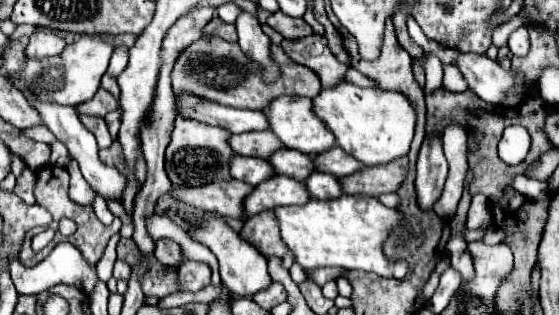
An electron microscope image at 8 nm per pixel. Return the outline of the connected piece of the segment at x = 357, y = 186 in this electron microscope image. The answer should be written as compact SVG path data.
M407 156L389 162L387 166L371 166L357 174L339 178L345 194L363 194L363 196L381 196L397 192L407 178L409 160Z

